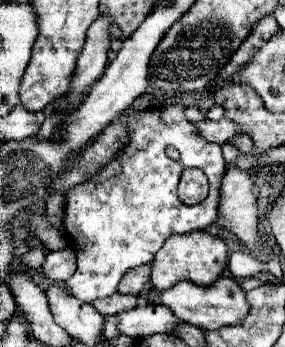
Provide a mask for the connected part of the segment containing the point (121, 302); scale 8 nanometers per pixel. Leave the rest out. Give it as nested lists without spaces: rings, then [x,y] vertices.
[[[115,292],[113,296],[107,296],[105,300],[95,300],[93,308],[97,308],[97,312],[101,312],[103,316],[109,316],[109,314],[119,314],[123,310],[129,310],[135,304],[137,304],[135,296],[123,296]]]

